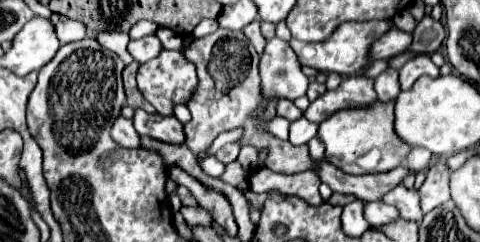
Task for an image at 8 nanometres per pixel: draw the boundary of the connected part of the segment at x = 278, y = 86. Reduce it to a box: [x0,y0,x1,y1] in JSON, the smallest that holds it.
[254,37,308,117]

